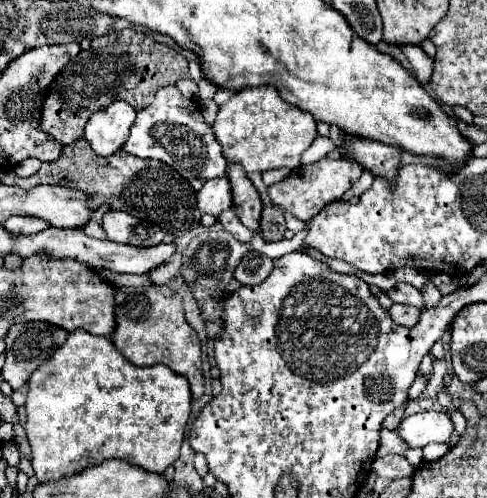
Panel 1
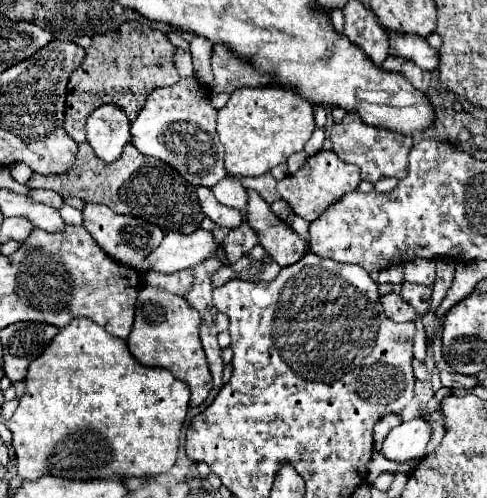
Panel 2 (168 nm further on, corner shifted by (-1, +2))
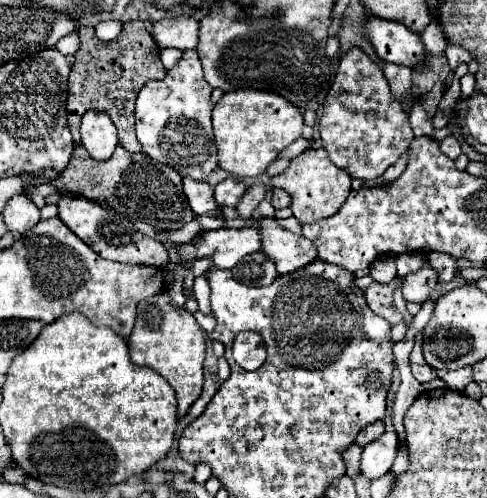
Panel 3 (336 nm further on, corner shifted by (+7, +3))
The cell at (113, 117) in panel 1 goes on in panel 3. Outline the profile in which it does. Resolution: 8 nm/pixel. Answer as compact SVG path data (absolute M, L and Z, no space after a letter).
M88 110L82 116L80 132L82 132L82 146L94 160L108 160L114 148L118 146L116 126L106 112Z

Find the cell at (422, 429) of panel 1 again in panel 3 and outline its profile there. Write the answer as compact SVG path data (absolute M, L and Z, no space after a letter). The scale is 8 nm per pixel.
M394 430L384 432L380 438L376 438L364 448L360 472L368 480L384 476L390 472L396 454L398 454L398 434Z

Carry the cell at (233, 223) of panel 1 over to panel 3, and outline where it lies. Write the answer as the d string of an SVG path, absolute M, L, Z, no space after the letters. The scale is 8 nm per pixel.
M184 178L184 194L188 198L190 208L194 210L194 214L202 216L222 216L220 206L216 204L214 196L212 196L212 186L206 182L196 182L192 178Z

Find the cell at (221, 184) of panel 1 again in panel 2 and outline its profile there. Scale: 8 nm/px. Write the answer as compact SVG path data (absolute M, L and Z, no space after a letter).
M226 175L226 179L222 179L220 183L216 183L212 187L212 193L216 195L216 199L226 205L226 207L234 207L238 211L244 211L246 209L246 203L248 203L248 193L246 189L242 187L240 179L236 177L230 177Z

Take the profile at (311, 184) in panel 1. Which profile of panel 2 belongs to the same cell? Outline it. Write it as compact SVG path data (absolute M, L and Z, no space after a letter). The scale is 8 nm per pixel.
M318 151L316 155L308 157L306 163L294 175L286 175L282 181L278 181L276 189L280 197L290 203L292 211L298 217L312 223L328 209L328 205L340 201L348 191L354 191L358 183L360 183L360 169L356 165L344 163L332 151Z

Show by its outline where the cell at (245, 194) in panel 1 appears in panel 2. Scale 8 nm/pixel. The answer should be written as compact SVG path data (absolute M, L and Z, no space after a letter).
M248 191L246 217L250 227L258 233L260 245L280 267L288 267L308 253L308 241L296 235L286 221L278 219L256 191Z

